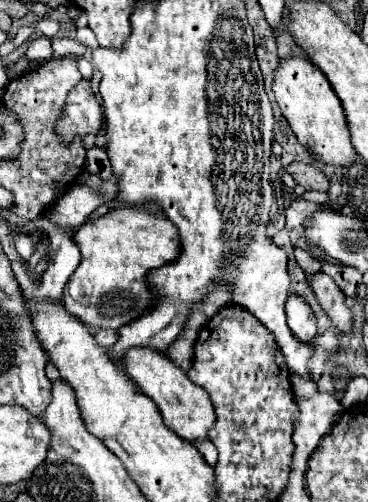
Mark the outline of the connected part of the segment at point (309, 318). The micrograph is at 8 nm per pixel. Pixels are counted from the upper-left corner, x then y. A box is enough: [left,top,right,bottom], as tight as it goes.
[286,294,318,342]

